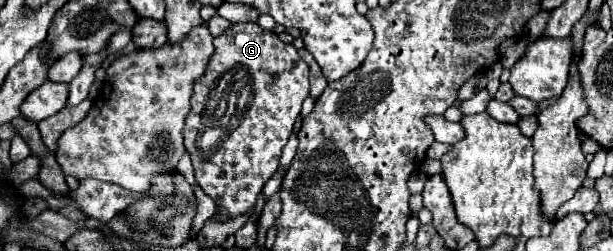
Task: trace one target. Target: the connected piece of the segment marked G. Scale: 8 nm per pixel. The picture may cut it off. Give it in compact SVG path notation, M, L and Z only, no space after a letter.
M245 22L245 24L233 24L227 32L223 32L221 36L213 38L213 46L215 46L215 52L211 54L209 62L207 62L207 70L205 70L205 76L195 84L195 92L191 96L191 110L187 114L187 120L185 120L185 130L183 130L183 136L185 136L185 146L187 146L187 152L191 156L191 162L193 162L193 168L195 168L195 180L197 184L203 188L203 192L213 198L213 202L219 206L219 208L225 208L229 212L229 218L237 218L237 216L243 216L247 214L255 202L257 202L257 196L261 194L265 182L275 174L277 166L279 166L279 156L281 156L281 148L287 144L287 138L291 136L291 130L293 130L293 124L295 124L295 118L297 114L301 112L301 104L305 100L305 96L309 94L309 66L301 60L301 56L297 54L295 46L293 44L285 44L277 38L275 32L265 32L261 30L255 22Z

